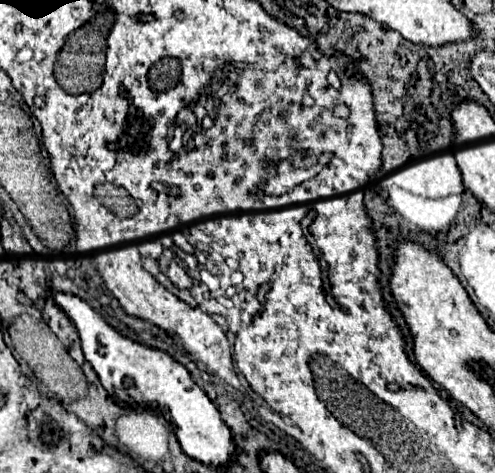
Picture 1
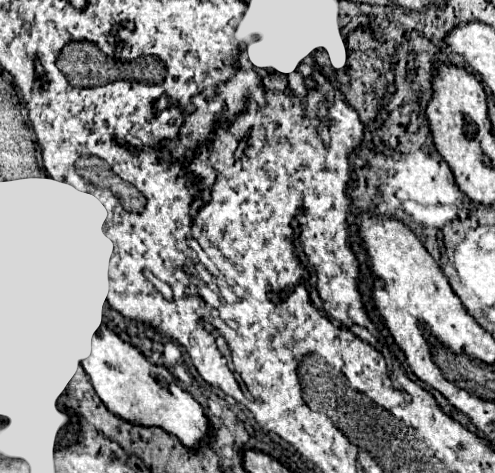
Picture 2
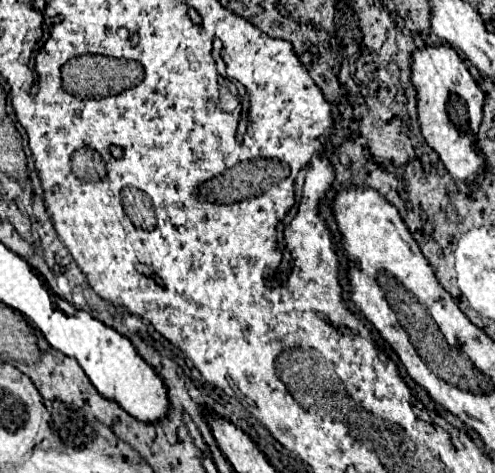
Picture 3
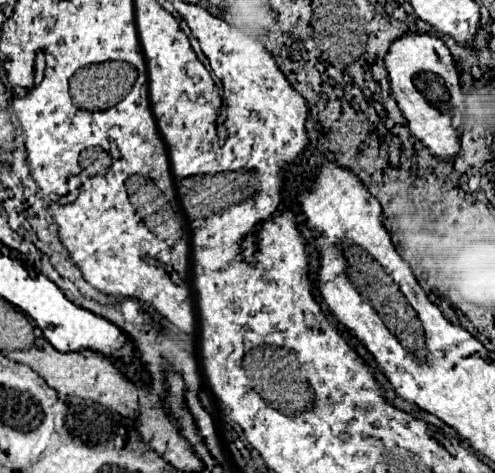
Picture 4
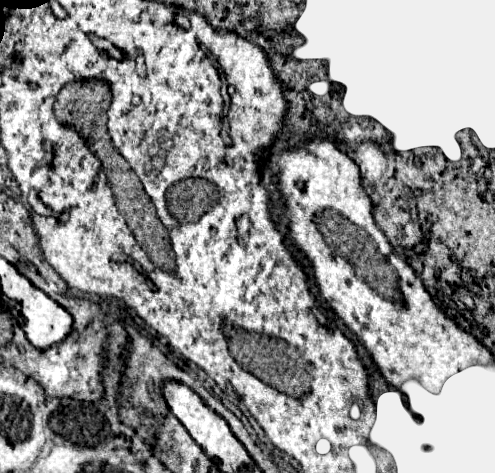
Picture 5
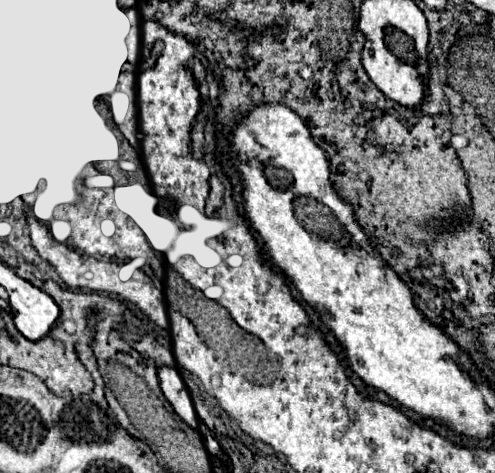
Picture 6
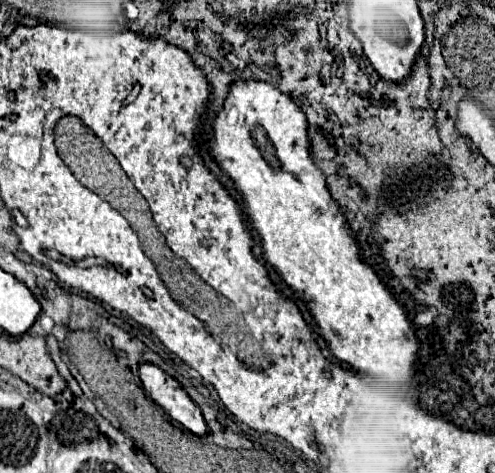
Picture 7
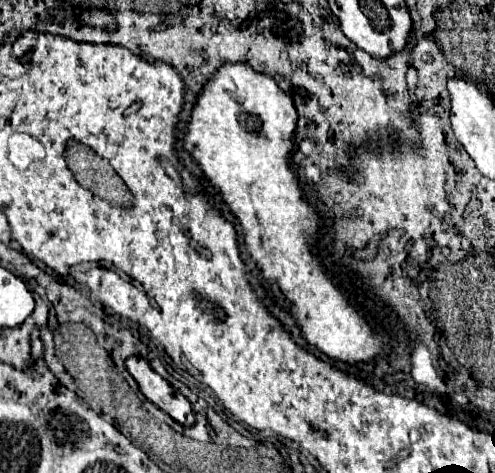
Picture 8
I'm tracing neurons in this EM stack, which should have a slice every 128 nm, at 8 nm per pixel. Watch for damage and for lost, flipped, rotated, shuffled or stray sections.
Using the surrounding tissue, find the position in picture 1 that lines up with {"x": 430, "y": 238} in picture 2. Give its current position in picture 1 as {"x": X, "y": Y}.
{"x": 428, "y": 229}

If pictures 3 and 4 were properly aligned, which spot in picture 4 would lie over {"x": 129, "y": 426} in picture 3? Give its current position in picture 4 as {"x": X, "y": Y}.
{"x": 142, "y": 422}

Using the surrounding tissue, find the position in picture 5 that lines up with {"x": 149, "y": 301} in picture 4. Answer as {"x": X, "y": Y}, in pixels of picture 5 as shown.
{"x": 133, "y": 305}

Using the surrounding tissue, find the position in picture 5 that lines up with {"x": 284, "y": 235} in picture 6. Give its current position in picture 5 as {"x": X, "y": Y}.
{"x": 295, "y": 234}

